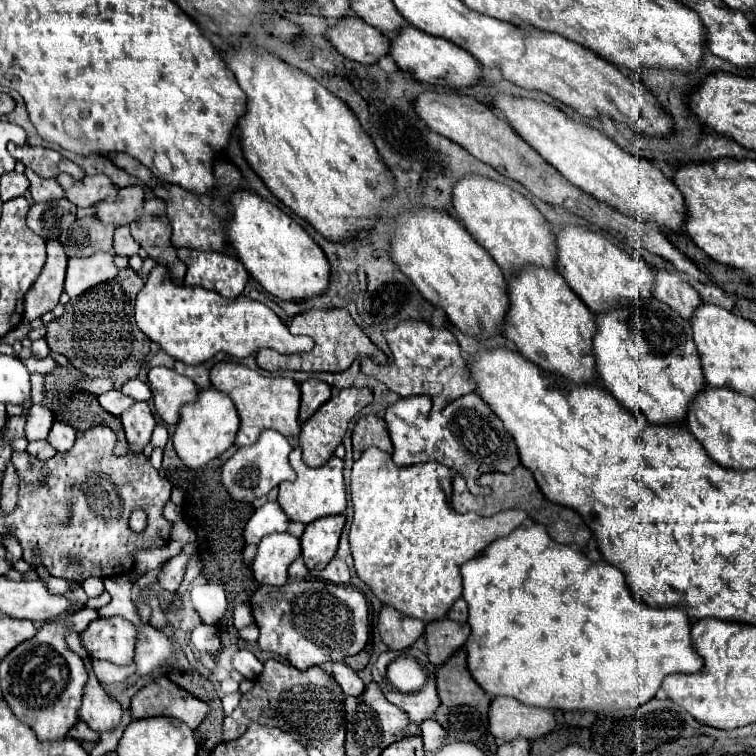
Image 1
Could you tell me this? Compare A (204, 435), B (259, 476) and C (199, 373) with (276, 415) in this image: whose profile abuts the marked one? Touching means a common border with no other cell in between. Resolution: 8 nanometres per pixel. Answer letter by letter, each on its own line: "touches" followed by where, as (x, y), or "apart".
A: touches (234, 405)
B: touches (261, 434)
C: touches (209, 378)

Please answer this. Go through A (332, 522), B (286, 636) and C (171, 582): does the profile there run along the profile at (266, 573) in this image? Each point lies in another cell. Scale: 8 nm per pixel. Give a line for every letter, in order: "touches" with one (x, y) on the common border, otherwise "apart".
A: touches (300, 547)
B: touches (285, 581)
C: apart

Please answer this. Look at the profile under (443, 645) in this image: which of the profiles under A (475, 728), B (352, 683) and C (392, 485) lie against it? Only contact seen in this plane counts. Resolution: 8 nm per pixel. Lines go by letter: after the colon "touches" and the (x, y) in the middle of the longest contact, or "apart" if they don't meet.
A: touches (450, 656)
B: apart
C: touches (435, 620)

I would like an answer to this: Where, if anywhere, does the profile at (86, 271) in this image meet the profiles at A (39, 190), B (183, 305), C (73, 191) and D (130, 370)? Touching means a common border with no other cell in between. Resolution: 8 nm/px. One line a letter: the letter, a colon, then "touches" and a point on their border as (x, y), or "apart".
A: apart
B: apart
C: apart
D: touches (95, 285)

